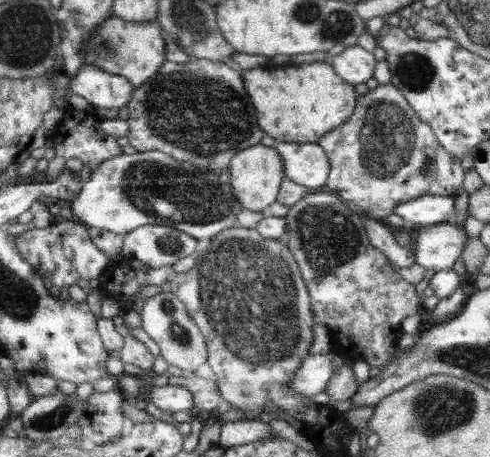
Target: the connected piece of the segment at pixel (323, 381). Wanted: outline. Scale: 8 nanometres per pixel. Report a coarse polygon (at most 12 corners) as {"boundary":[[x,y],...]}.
{"boundary":[[330,354],[303,360],[291,389],[303,395],[327,390],[339,370]]}

